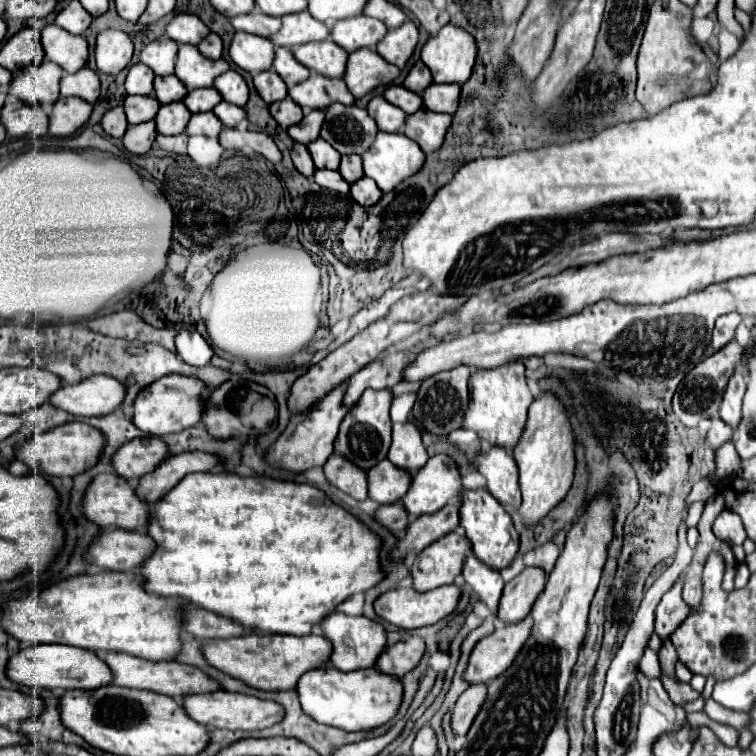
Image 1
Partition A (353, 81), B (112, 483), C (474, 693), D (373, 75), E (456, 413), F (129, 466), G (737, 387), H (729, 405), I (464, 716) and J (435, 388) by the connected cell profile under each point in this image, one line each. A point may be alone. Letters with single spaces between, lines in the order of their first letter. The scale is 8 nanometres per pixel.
A D
B
C I
E J
F
G H

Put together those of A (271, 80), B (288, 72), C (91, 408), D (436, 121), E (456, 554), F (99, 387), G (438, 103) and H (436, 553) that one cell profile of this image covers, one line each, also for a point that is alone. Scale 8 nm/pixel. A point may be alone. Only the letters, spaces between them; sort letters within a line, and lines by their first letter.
A
B
C F
D
E H
G

